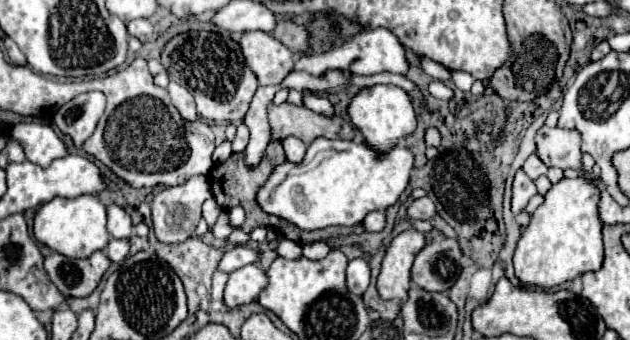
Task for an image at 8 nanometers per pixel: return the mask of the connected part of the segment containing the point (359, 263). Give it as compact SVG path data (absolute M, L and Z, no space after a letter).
M354 259L348 263L346 269L346 283L348 283L348 291L354 295L362 295L368 289L370 283L370 267L366 259Z

